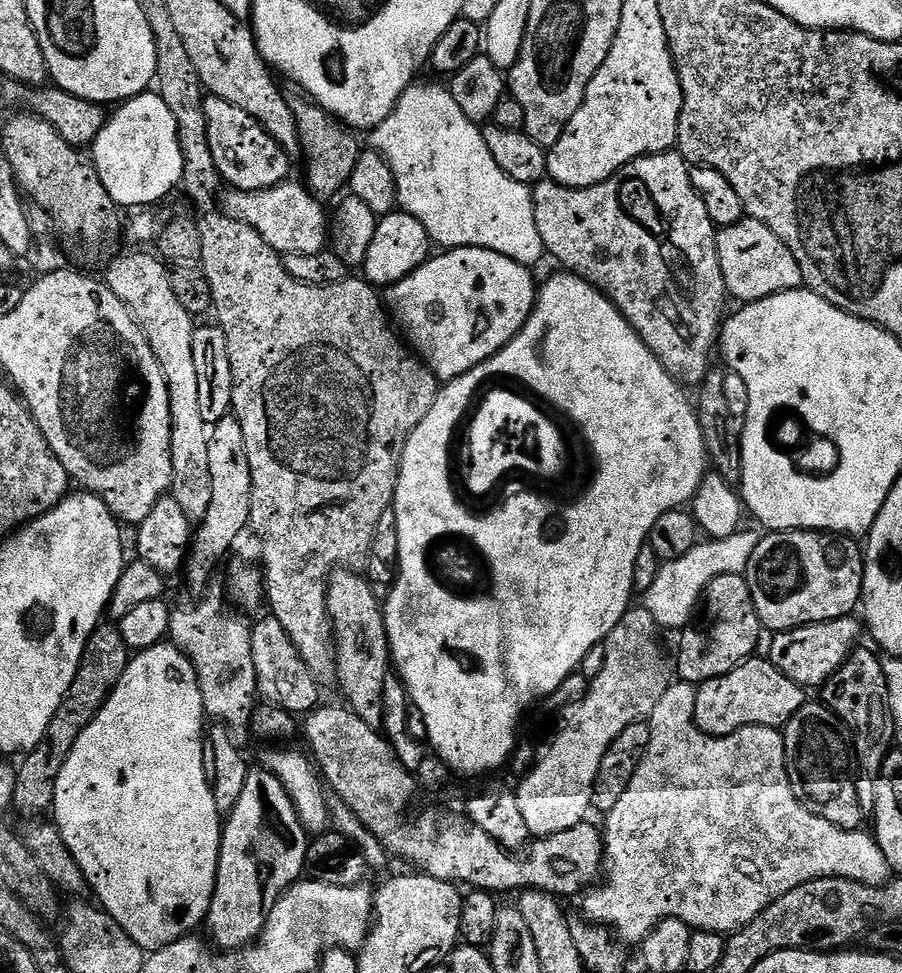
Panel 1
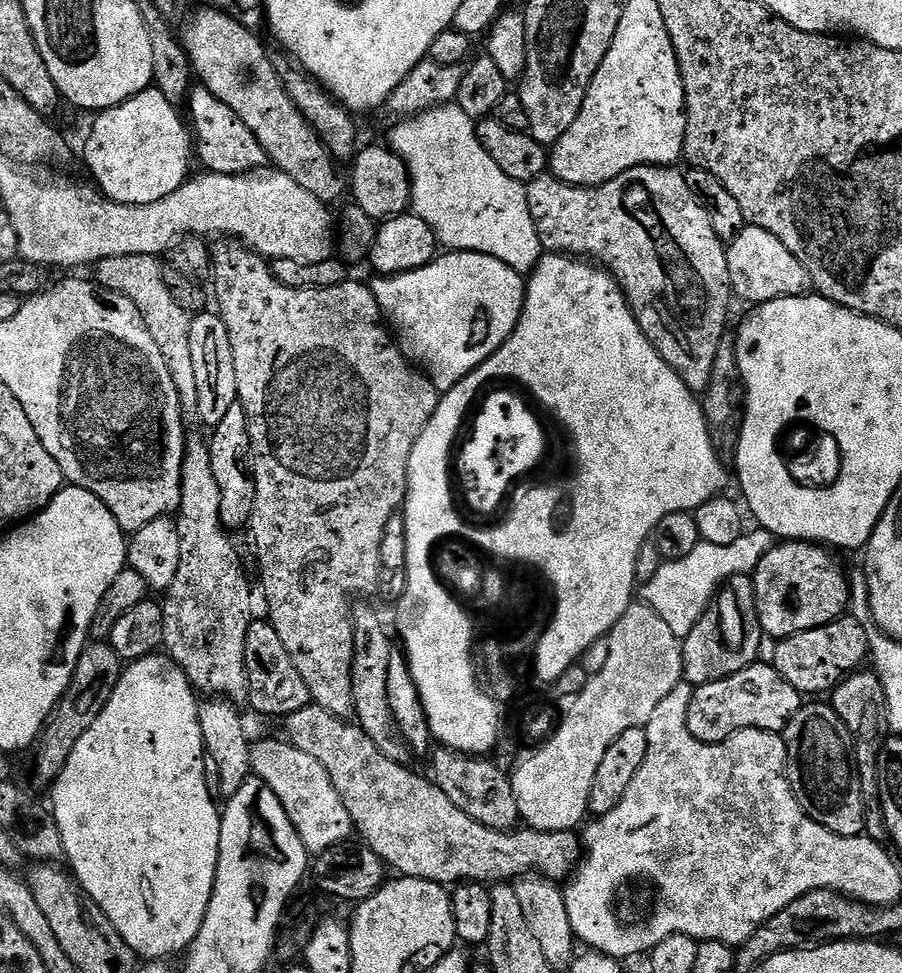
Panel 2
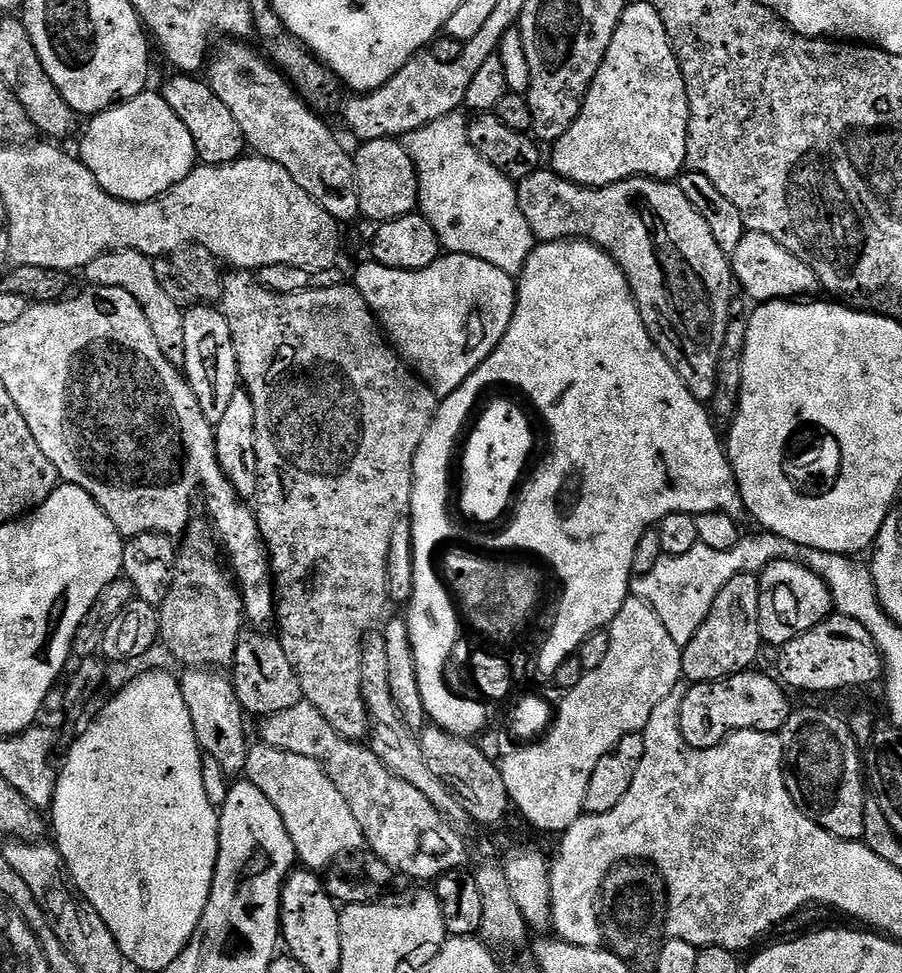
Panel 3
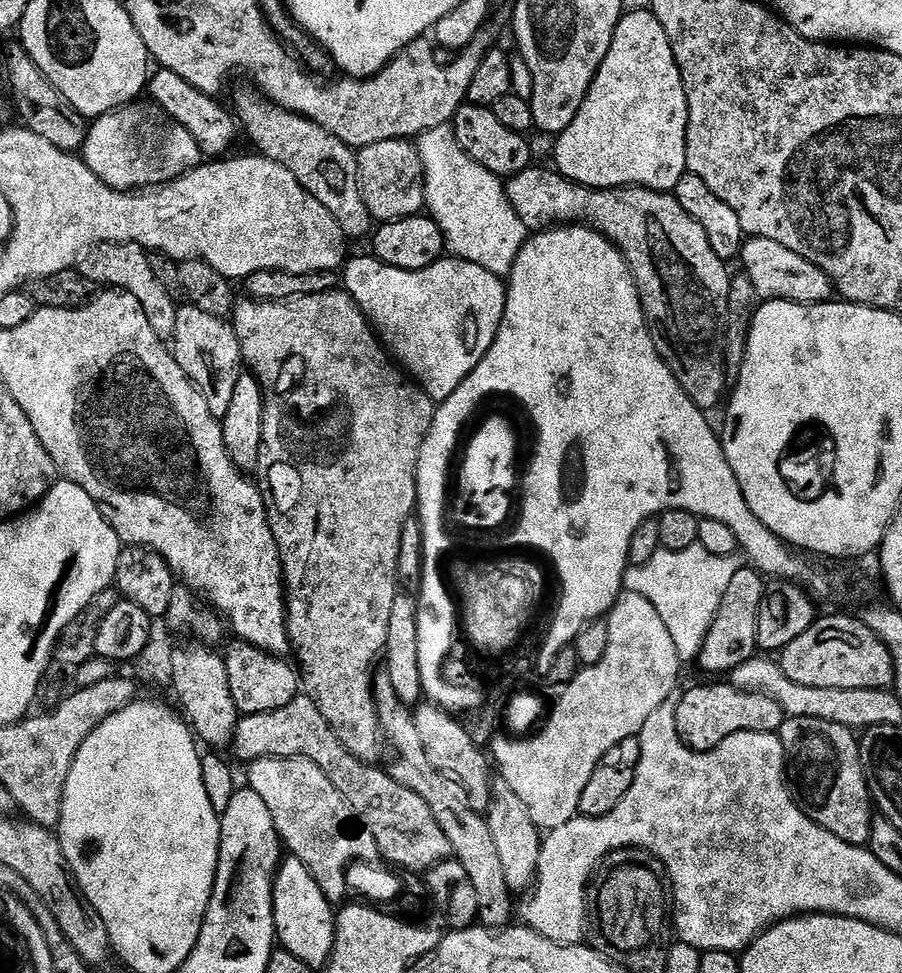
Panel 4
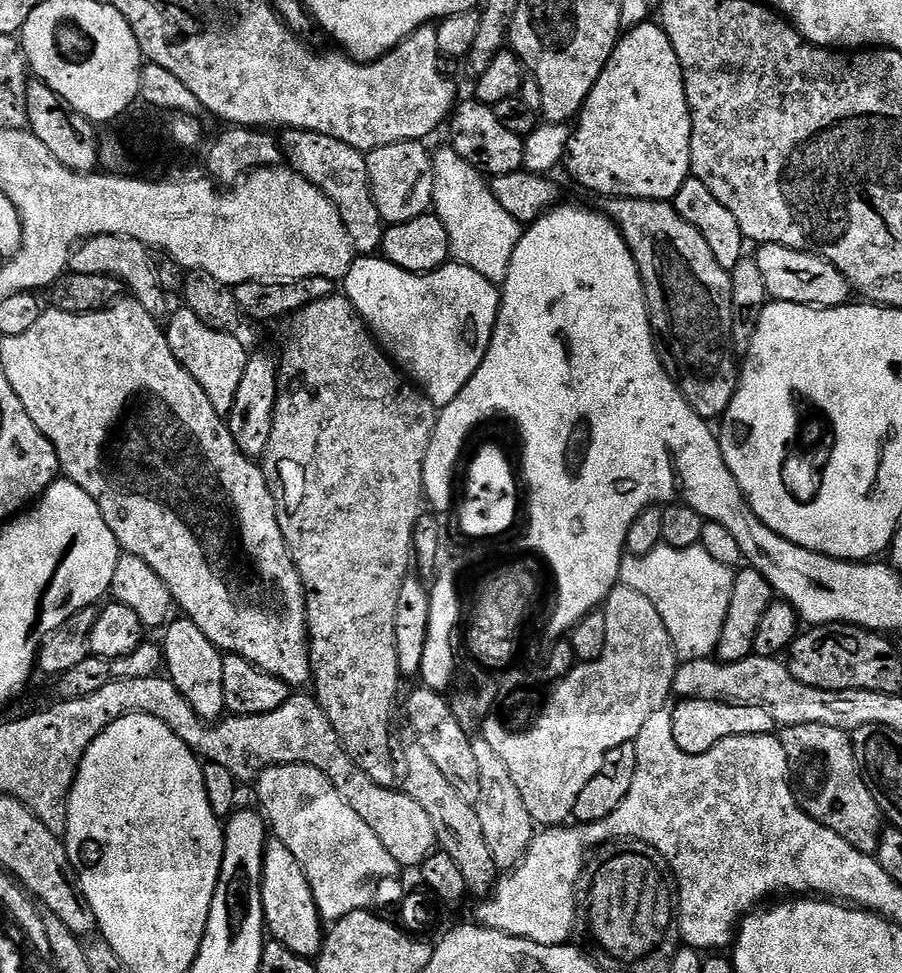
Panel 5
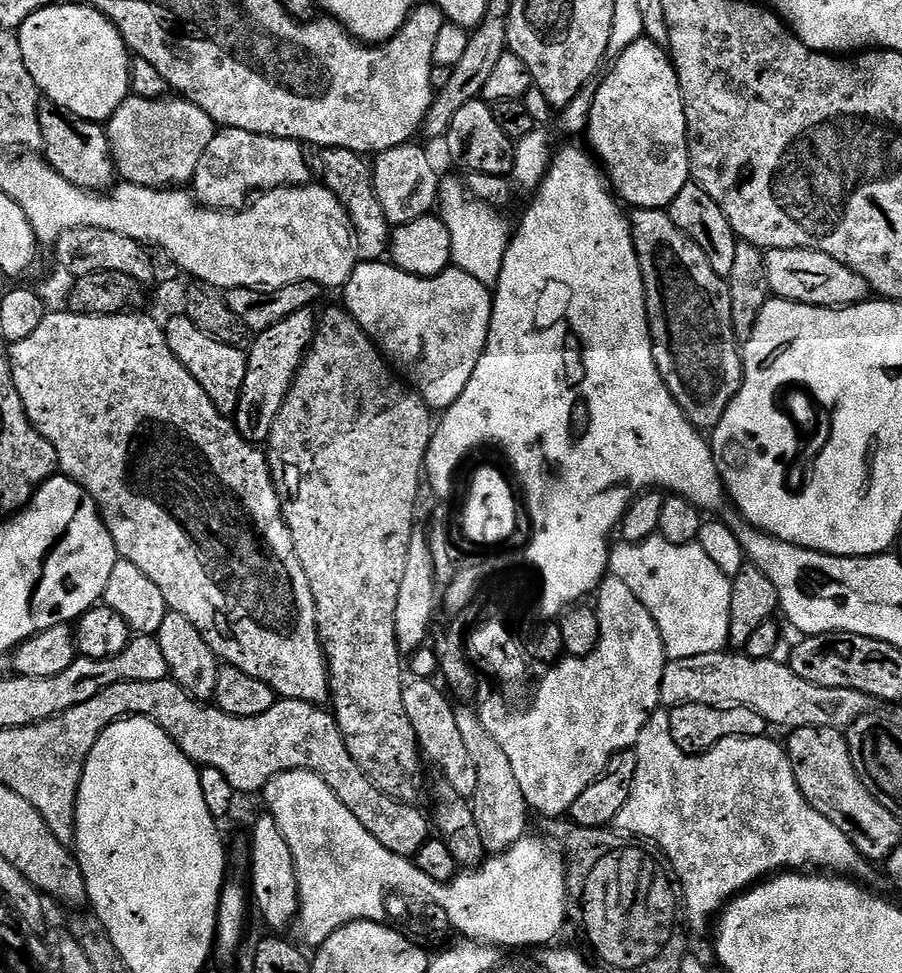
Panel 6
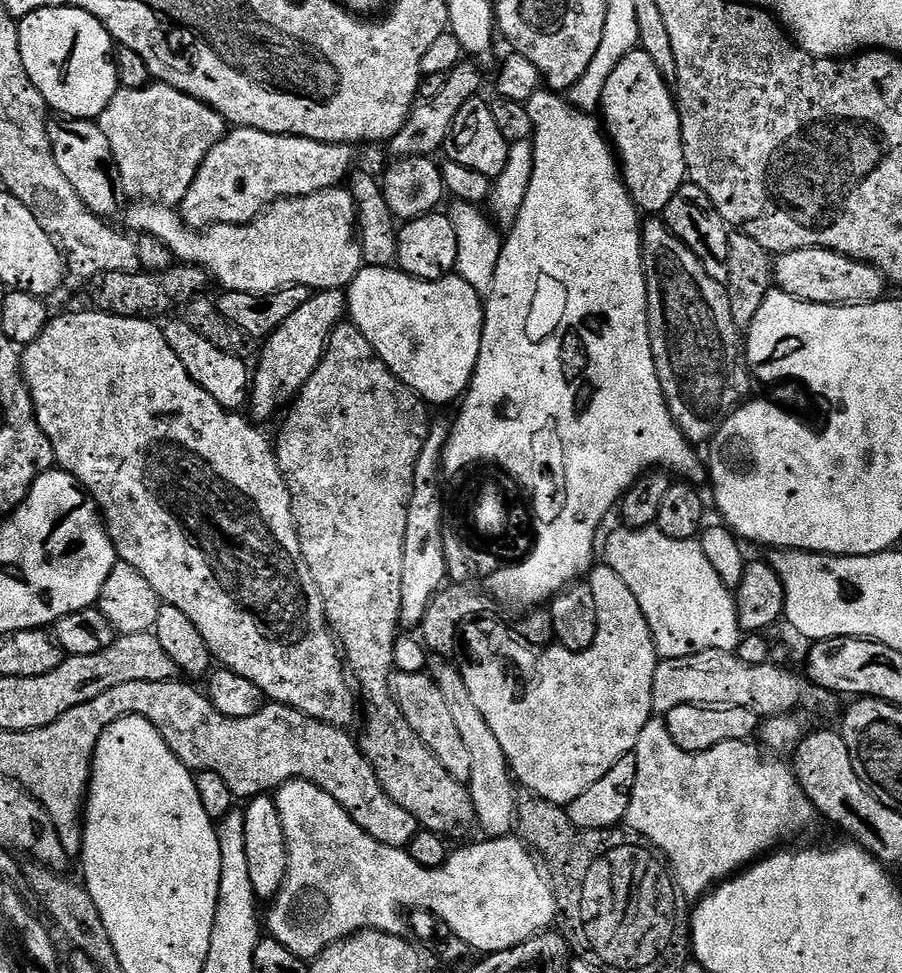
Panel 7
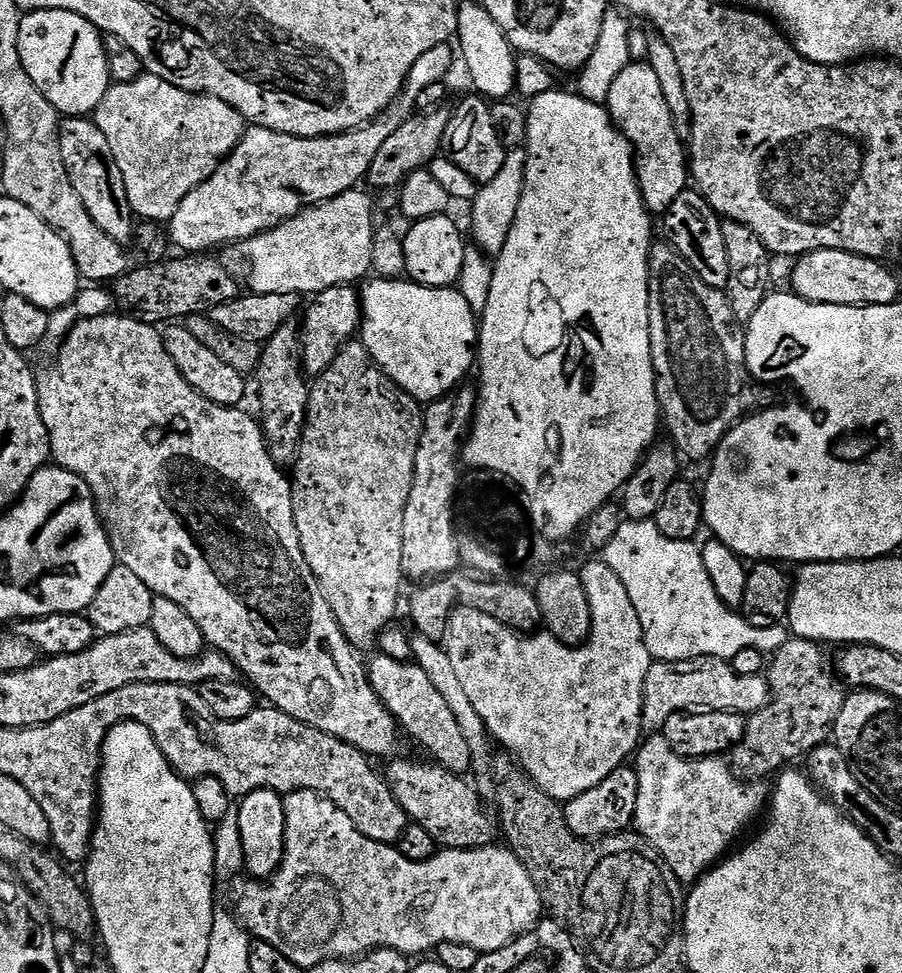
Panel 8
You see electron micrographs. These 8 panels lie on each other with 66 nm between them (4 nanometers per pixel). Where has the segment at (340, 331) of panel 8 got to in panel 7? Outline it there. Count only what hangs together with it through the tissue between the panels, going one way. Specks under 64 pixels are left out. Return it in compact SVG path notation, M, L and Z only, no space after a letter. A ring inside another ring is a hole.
M325 288L313 294L263 341L264 349L260 352L256 368L254 364L254 375L250 380L250 416L253 421L270 419L286 400L293 401L300 395L310 374L318 370L324 351L328 349L328 339L336 325L345 319L347 311L347 295L338 288Z

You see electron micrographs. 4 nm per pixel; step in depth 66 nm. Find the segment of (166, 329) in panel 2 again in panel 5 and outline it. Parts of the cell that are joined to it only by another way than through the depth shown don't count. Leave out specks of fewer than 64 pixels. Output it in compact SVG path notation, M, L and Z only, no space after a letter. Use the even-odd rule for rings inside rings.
M92 236L73 248L68 258L68 268L78 274L113 276L127 291L128 288L132 291L129 292L131 299L137 300L150 315L160 318L169 311L168 300L164 297L167 296L166 289L160 284L153 257L148 255L148 245L129 236Z

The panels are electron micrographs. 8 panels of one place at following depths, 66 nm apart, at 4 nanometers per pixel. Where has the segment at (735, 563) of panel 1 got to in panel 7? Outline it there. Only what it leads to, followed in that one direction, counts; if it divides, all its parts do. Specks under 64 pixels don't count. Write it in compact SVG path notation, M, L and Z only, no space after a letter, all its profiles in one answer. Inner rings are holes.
M654 526L651 528L626 528L617 527L617 532L612 532L608 536L608 541L602 544L602 560L603 563L614 570L614 574L618 574L618 578L622 578L622 582L626 582L626 586L630 586L630 594L634 594L634 599L638 602L638 607L642 609L642 614L646 614L646 622L650 626L650 634L654 638L654 646L656 654L660 660L673 660L674 658L686 658L690 654L702 654L706 650L722 650L723 652L735 652L739 646L742 633L740 631L740 623L736 617L736 598L733 589L726 586L726 582L722 582L722 578L718 578L718 570L714 570L714 565L706 558L706 550L702 550L699 539L679 540L678 538L666 538L666 534L662 534Z

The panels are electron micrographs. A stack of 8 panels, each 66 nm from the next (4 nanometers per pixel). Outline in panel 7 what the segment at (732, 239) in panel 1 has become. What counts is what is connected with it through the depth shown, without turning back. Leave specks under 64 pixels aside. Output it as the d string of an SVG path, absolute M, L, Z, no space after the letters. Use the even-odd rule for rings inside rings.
M825 248L779 253L774 260L774 284L779 291L811 304L862 306L877 304L886 296L886 281L877 268Z

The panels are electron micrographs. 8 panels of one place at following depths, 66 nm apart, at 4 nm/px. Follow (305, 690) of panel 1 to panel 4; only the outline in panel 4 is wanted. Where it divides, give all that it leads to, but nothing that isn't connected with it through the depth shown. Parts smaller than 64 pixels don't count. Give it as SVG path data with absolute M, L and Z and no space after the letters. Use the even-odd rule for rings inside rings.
M233 639L231 643L223 657L226 674L230 676L230 694L234 696L234 706L241 717L282 710L282 706L290 706L290 702L294 702L294 698L301 695L300 673L291 663L284 664L288 662L252 647L245 640Z

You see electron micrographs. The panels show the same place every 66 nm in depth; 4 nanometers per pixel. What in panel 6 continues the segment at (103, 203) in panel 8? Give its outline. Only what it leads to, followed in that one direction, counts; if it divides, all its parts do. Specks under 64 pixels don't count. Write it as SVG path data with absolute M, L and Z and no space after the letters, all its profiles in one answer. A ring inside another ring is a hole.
M41 99L38 110L38 126L42 126L42 155L52 169L66 182L89 190L108 190L117 183L118 173L108 147L107 131L99 123L78 118L62 106Z

